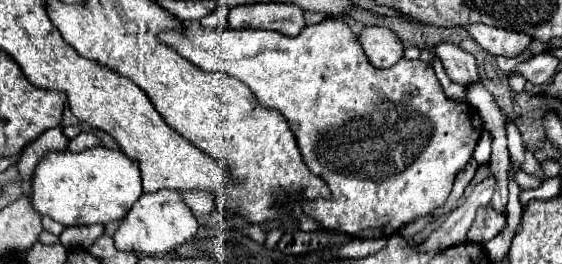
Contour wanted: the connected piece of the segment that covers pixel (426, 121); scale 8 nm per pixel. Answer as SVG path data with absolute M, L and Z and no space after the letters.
M323 20L321 24L305 26L303 32L297 38L283 36L279 32L273 32L273 30L233 30L229 26L217 28L217 30L207 30L199 22L183 24L181 30L161 32L157 38L163 44L171 46L177 54L181 54L185 60L189 60L197 68L207 70L207 72L225 72L225 74L235 76L237 80L245 82L253 90L255 98L263 106L275 108L275 110L279 110L285 116L285 120L289 122L289 128L297 136L297 144L299 144L299 150L303 154L305 164L309 166L311 172L315 172L315 176L323 178L325 184L331 190L331 198L329 200L317 198L313 202L305 202L305 206L303 206L303 212L307 216L313 216L327 230L339 230L339 232L345 232L345 234L355 236L355 238L385 238L385 236L395 234L409 220L413 220L417 216L423 216L423 214L431 214L435 208L439 208L439 206L443 206L447 202L457 172L463 168L463 164L469 162L469 158L471 158L471 154L475 150L475 144L477 144L477 140L479 140L479 136L483 132L483 120L481 120L479 112L473 110L467 102L455 102L455 100L447 98L443 88L441 88L441 84L439 84L439 80L437 80L437 76L435 76L435 72L433 72L431 64L427 64L423 60L405 60L403 58L401 62L397 62L395 66L391 66L387 70L377 70L375 66L371 66L365 60L361 44L357 42L357 38L349 30L349 26L345 22L341 22L341 20Z

